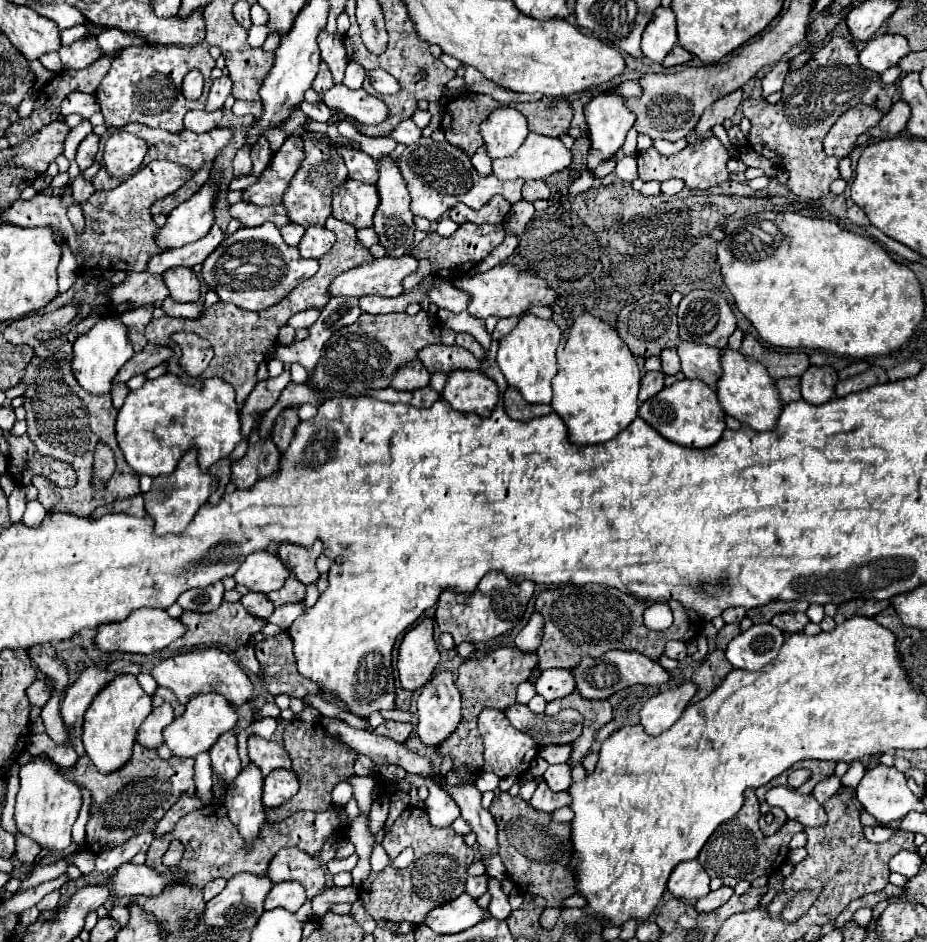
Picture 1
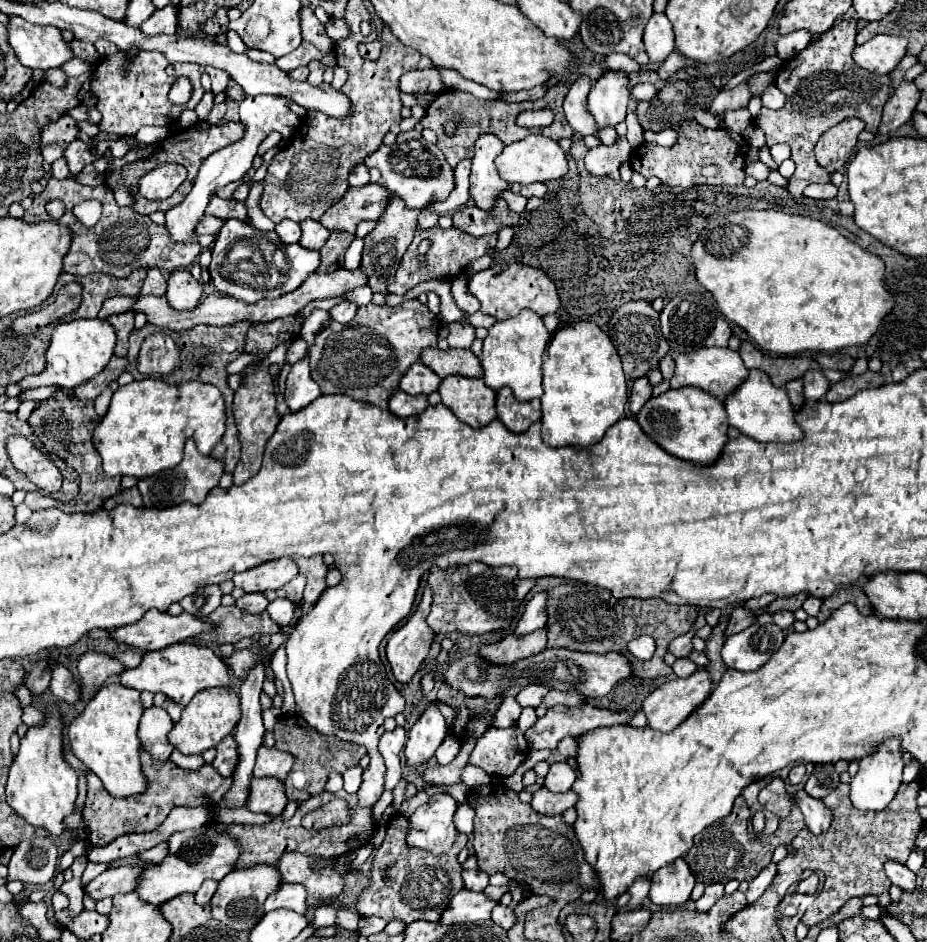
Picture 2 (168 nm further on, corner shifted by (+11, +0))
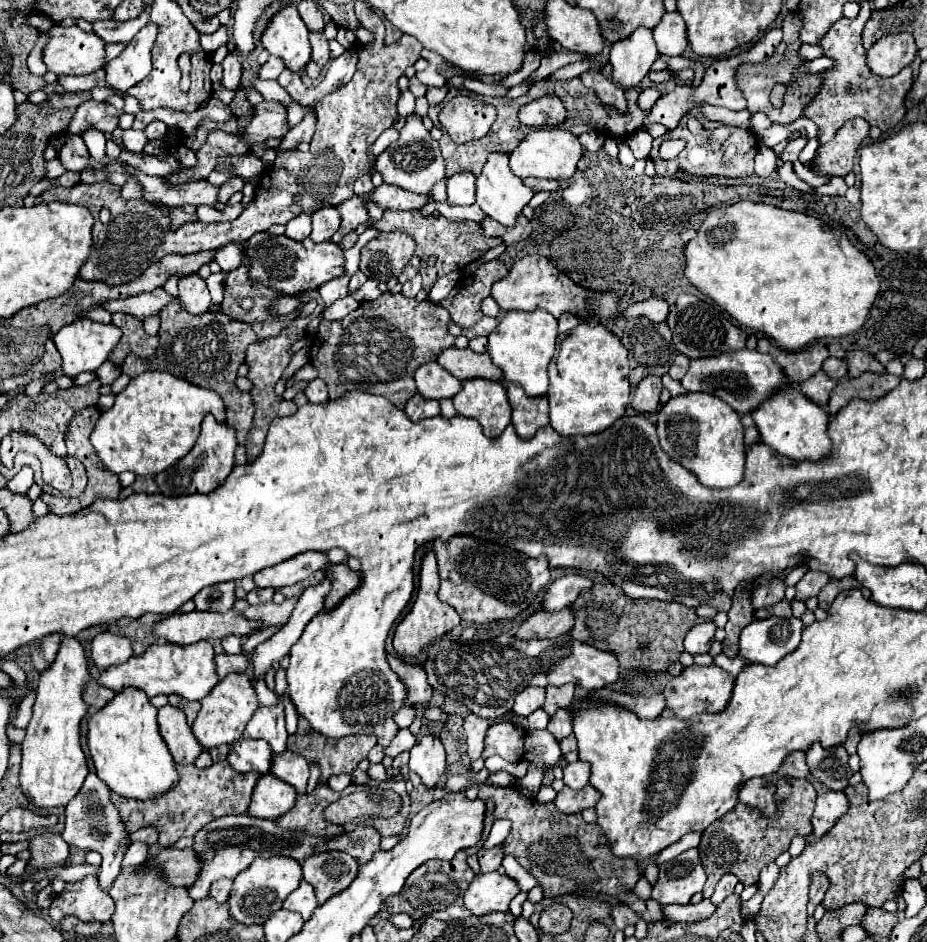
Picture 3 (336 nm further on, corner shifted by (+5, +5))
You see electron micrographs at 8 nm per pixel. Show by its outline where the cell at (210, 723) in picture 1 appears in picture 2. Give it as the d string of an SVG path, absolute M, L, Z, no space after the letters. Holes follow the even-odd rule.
M213 687L207 691L199 691L183 709L181 719L173 725L169 731L169 743L181 751L183 755L193 755L193 753L203 753L205 749L215 747L225 735L233 731L241 717L239 709L239 695L229 687Z

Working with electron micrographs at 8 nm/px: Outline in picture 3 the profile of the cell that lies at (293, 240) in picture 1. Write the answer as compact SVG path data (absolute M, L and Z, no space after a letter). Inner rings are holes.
M299 214L297 218L287 222L287 232L285 232L291 240L305 240L311 234L311 218L307 214Z

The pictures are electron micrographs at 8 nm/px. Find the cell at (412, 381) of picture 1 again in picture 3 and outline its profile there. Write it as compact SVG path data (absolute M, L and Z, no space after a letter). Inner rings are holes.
M429 362L415 372L417 390L425 400L443 400L453 398L463 386L461 380L451 376L437 362Z

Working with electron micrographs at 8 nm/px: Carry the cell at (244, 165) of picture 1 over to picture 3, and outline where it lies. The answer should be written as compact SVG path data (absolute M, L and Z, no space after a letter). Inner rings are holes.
M231 178L231 180L227 180L227 182L219 188L217 200L219 200L221 204L227 204L229 198L231 198L235 192L241 192L241 188L243 188L243 180L241 180L241 178Z

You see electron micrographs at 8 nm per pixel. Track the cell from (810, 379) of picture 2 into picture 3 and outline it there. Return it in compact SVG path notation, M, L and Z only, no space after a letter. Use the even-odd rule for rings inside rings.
M827 358L823 362L823 370L827 372L827 376L831 376L833 380L841 380L847 374L847 362L839 360L839 358Z

